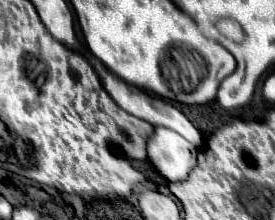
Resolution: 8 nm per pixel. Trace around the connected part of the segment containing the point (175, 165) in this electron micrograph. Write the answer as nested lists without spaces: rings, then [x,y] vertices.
[[[156,126],[146,140],[148,160],[166,182],[182,182],[196,166],[196,146],[180,134]]]

